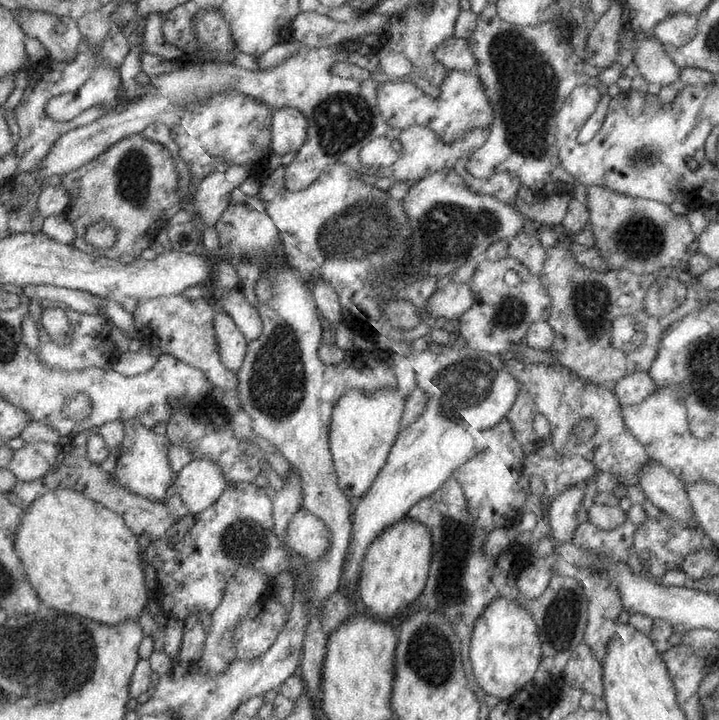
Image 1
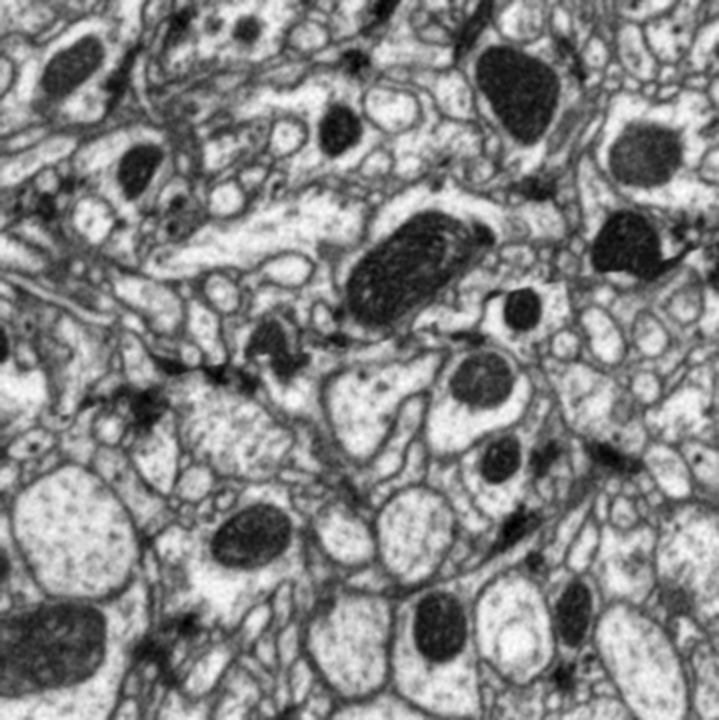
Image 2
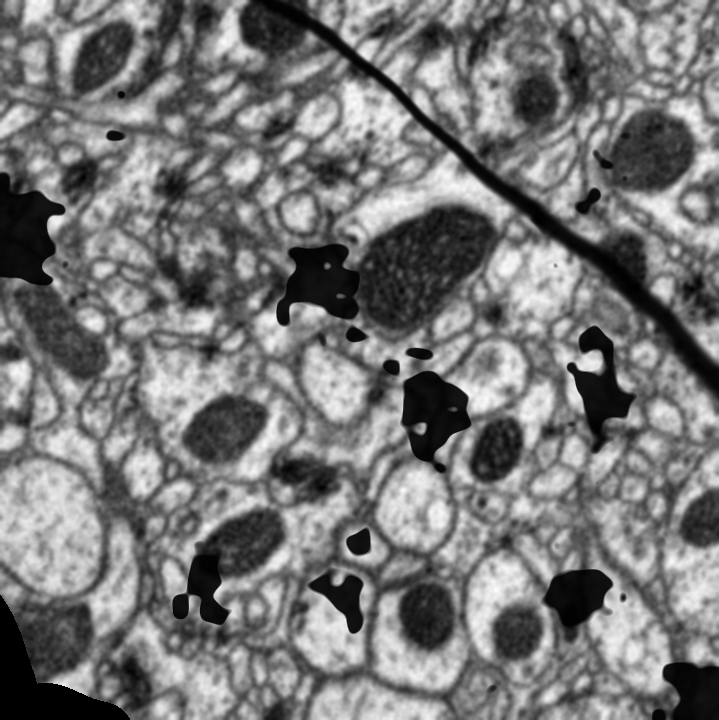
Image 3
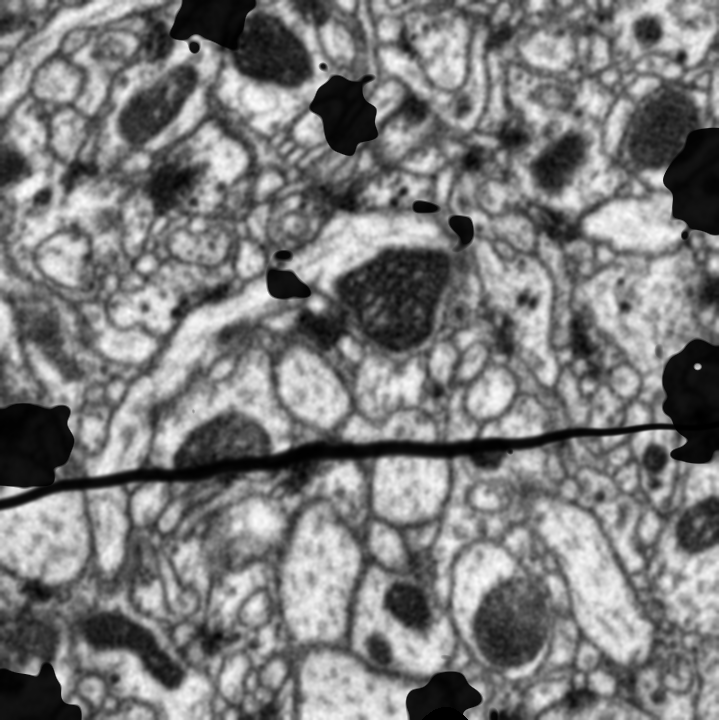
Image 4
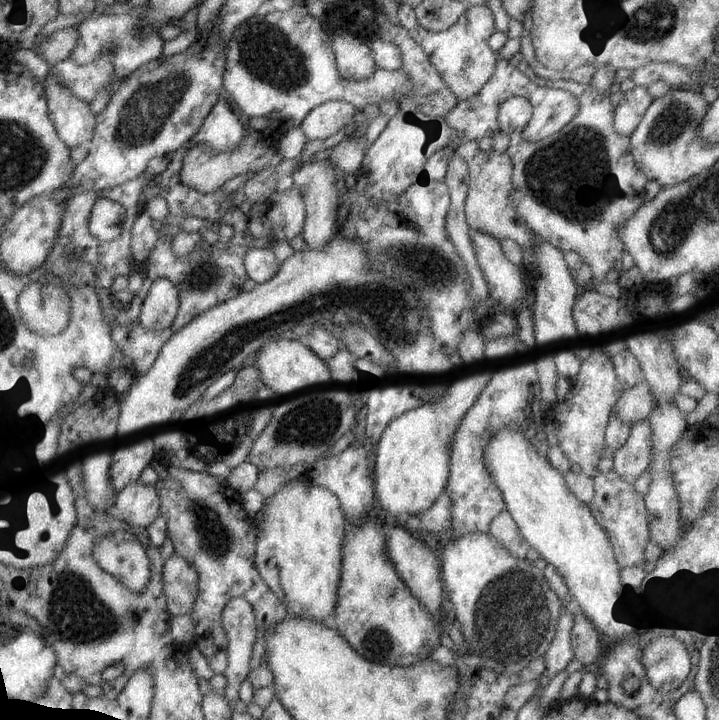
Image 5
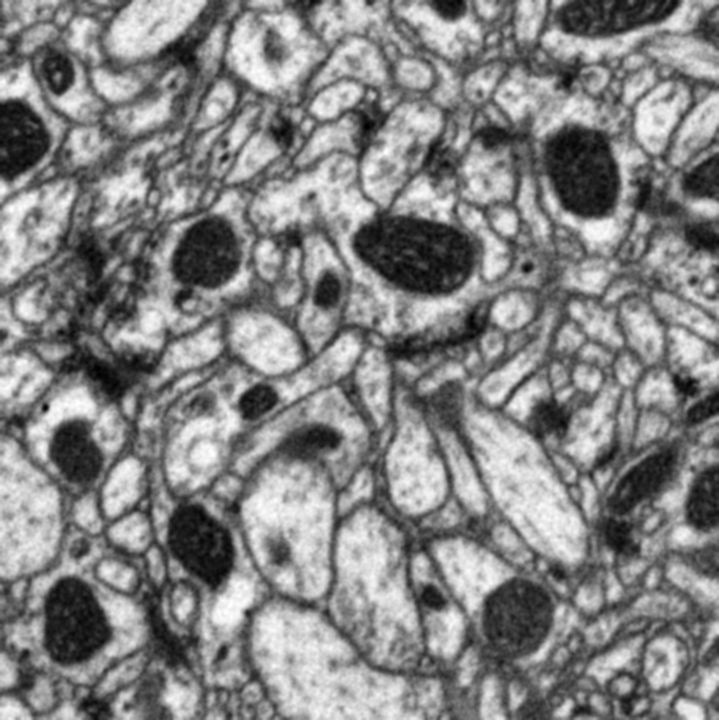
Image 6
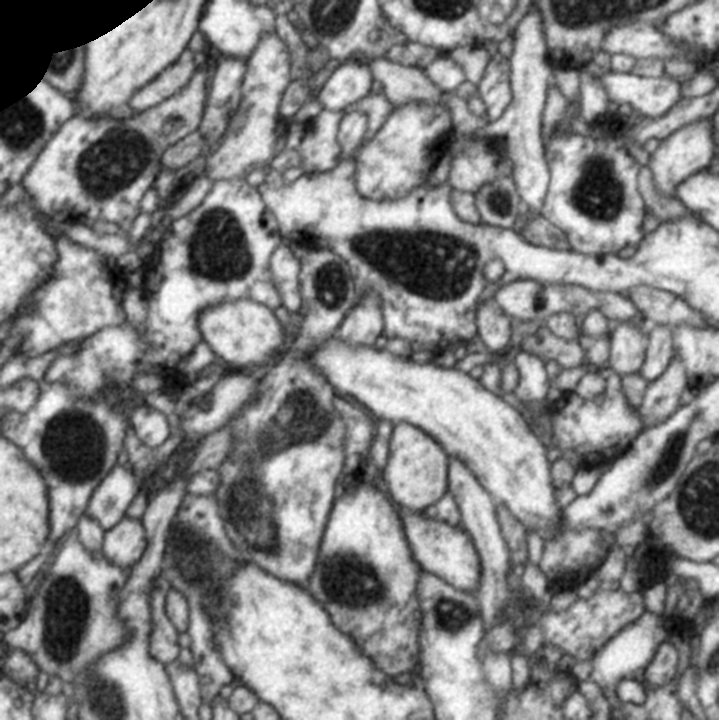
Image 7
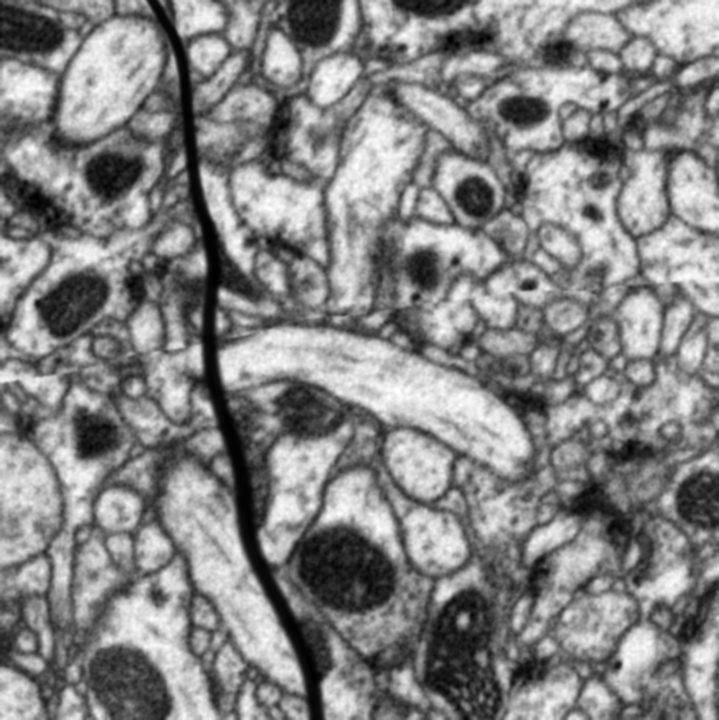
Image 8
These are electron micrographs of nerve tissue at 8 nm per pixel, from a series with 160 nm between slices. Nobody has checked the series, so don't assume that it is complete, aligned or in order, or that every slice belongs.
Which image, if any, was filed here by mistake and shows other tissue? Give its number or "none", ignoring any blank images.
none

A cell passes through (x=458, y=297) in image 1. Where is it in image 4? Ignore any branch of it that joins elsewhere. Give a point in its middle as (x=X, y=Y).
(x=441, y=361)

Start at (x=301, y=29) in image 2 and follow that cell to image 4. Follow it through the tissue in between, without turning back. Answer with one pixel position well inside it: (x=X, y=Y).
(x=338, y=44)

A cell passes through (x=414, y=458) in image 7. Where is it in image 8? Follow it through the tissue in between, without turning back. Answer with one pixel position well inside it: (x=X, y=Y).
(x=422, y=467)

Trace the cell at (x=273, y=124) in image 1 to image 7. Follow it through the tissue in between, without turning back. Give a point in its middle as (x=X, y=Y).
(x=352, y=81)

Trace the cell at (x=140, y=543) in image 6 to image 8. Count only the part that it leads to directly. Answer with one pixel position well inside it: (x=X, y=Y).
(x=152, y=550)

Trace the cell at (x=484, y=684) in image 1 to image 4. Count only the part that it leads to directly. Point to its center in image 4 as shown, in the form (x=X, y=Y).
(x=504, y=617)

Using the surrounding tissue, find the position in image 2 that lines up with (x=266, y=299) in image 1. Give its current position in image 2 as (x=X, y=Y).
(x=248, y=295)

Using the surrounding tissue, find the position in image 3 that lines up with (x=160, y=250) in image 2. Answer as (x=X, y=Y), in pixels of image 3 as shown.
(x=178, y=240)

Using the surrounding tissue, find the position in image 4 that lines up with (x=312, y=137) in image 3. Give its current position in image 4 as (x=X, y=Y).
(x=303, y=153)

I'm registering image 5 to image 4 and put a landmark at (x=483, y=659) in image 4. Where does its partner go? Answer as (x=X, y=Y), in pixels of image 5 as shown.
(x=482, y=659)

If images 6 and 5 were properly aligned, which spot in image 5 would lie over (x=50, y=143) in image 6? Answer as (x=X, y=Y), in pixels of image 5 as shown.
(x=51, y=147)

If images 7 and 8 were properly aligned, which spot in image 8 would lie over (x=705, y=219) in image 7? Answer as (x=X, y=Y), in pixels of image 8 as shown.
(x=690, y=221)

